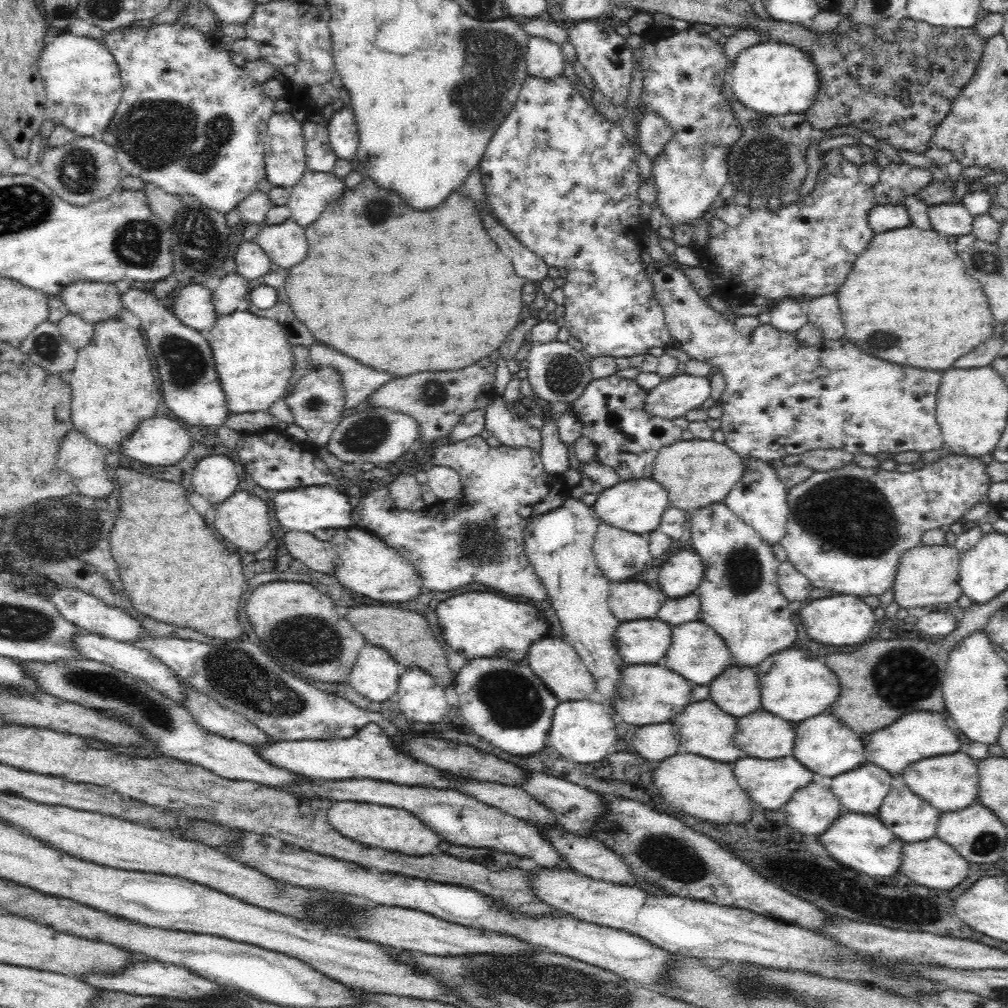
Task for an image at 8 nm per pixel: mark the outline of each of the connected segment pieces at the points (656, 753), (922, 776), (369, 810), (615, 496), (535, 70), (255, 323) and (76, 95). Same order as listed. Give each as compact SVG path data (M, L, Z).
M671 721L640 727L633 736L633 745L646 760L664 760L679 752L676 727Z
M958 751L954 754L946 754L946 756L922 758L906 766L899 778L902 782L898 780L898 783L906 785L914 794L918 794L922 800L930 803L940 813L962 810L976 802L978 770L964 752Z
M334 802L328 809L327 820L342 836L372 848L382 847L410 856L426 856L439 844L440 835L418 820L410 811L391 806Z
M653 478L621 480L616 486L603 489L598 494L596 503L592 505L602 524L612 526L614 529L626 530L628 533L645 536L659 529L662 516L669 507L667 491Z
M530 37L527 43L527 73L536 78L554 79L563 74L565 56L560 45L544 38Z
M238 308L232 314L218 317L212 330L204 332L204 337L212 351L218 382L226 397L228 414L266 411L286 393L290 385L288 379L292 376L292 369L296 367L296 364L292 358L293 346L280 328L280 324L274 319L260 317Z
M71 32L63 33L52 38L44 46L39 58L38 69L47 94L46 120L68 127L79 137L98 136L102 130L106 130L110 118L116 112L122 94L119 68L106 44L86 36L74 36Z

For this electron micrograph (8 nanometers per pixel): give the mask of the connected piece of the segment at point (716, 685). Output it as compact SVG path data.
M732 666L719 674L709 687L709 699L720 710L736 718L745 717L761 707L758 676L748 666Z

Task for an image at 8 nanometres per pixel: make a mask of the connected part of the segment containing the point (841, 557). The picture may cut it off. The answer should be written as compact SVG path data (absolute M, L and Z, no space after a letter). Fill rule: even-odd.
M942 455L926 467L906 473L886 471L882 467L860 468L854 462L831 471L813 472L787 492L787 531L779 544L788 553L788 562L808 578L814 588L877 598L893 585L900 557L920 545L925 532L943 526L956 528L959 519L975 504L994 506L987 495L992 482L984 470L985 464L976 457Z

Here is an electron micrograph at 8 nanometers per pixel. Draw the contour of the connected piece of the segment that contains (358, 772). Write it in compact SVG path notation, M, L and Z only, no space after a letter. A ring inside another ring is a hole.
M374 723L364 725L358 733L350 738L334 738L324 740L314 740L313 738L304 738L302 740L271 740L262 742L262 744L254 744L254 751L277 769L284 769L288 773L305 777L311 780L346 780L346 778L370 778L384 782L395 782L403 786L424 786L434 789L454 789L454 779L445 771L439 771L422 762L408 757L402 753L398 753L392 745L390 738L385 732Z

